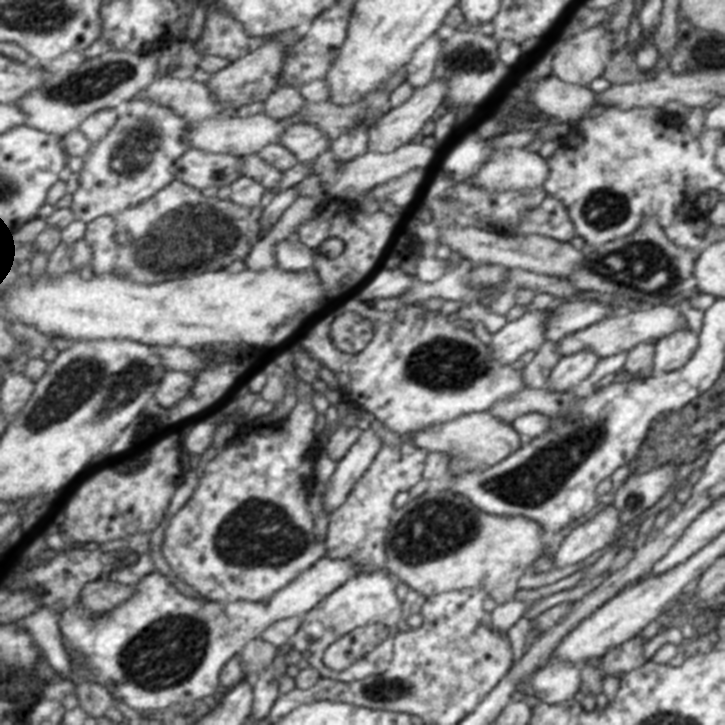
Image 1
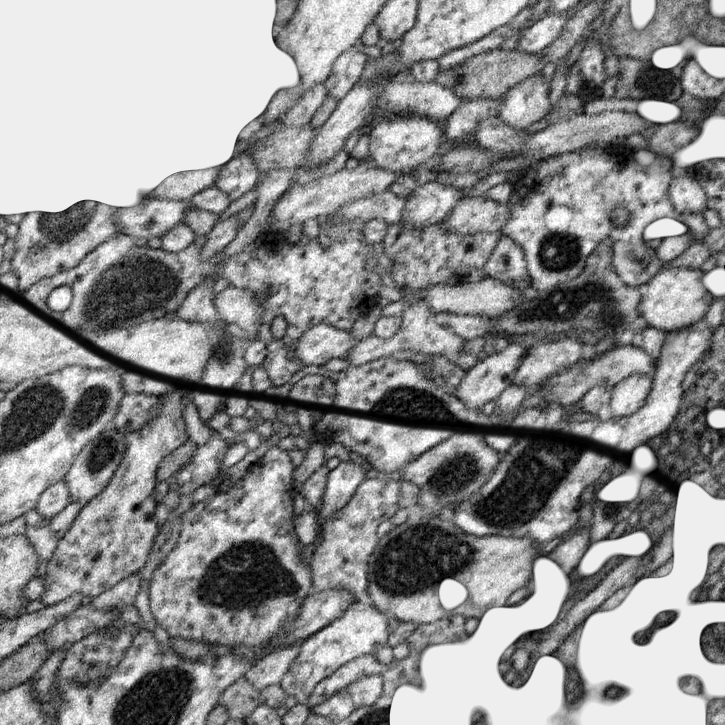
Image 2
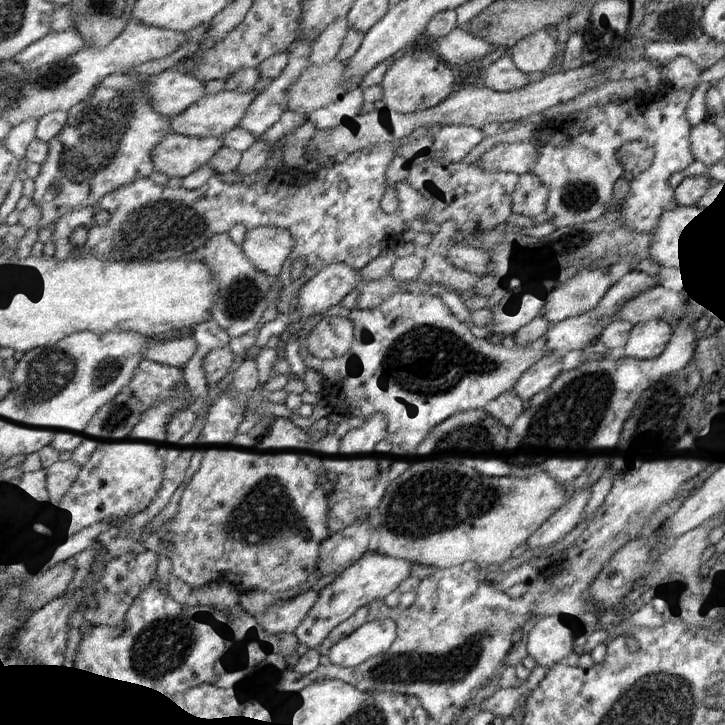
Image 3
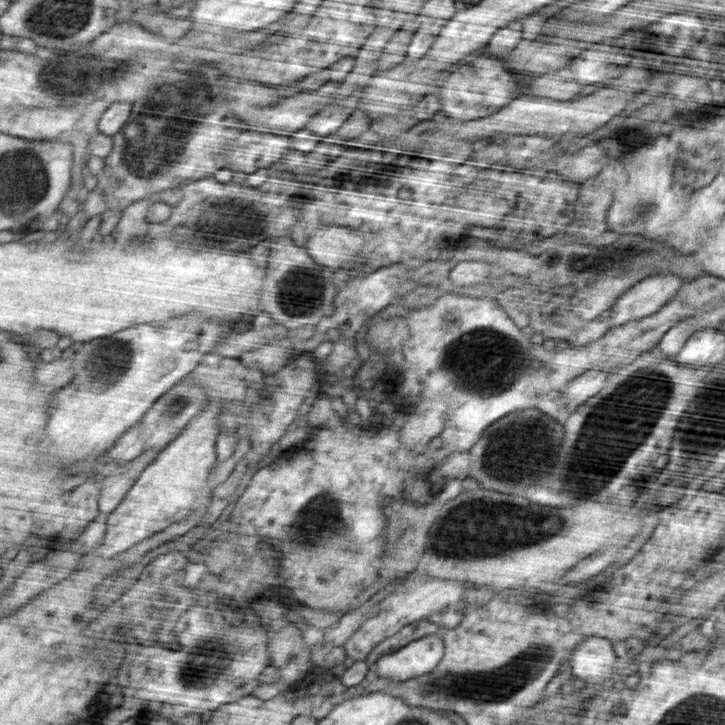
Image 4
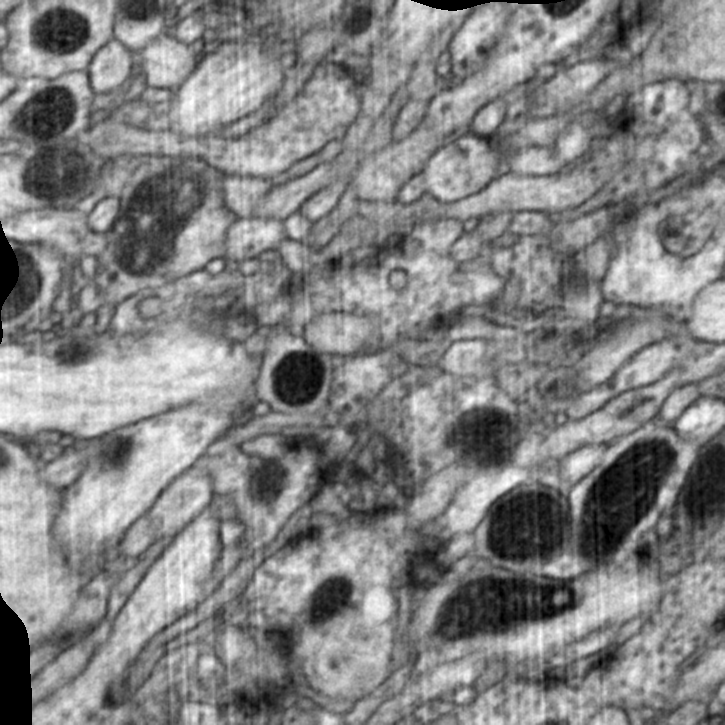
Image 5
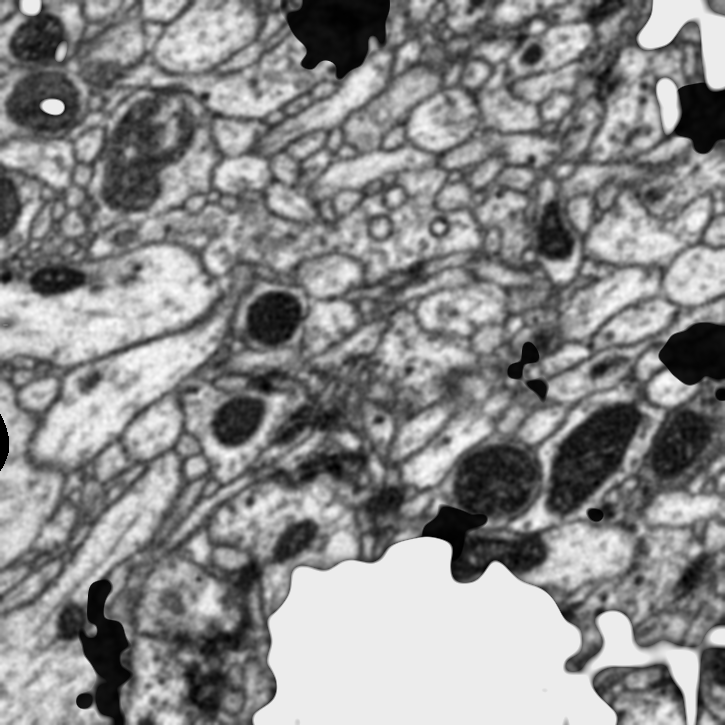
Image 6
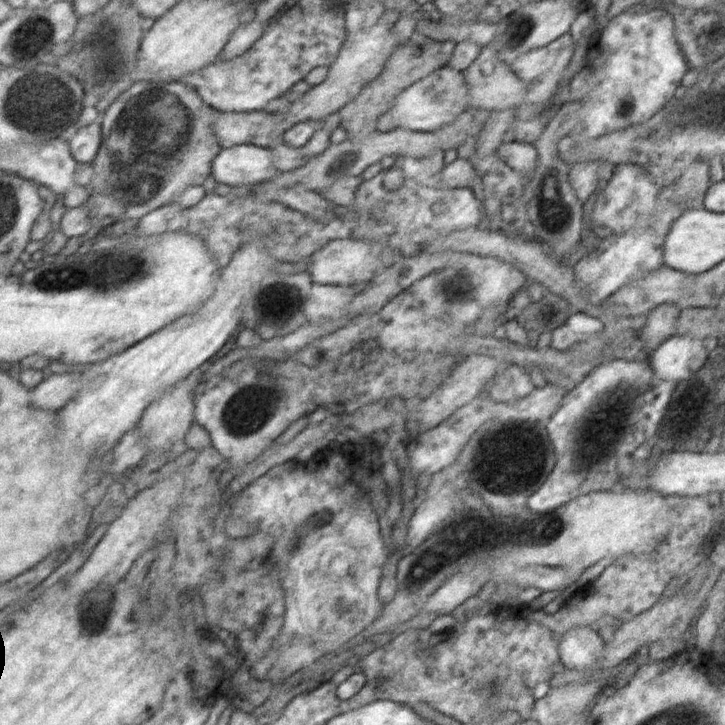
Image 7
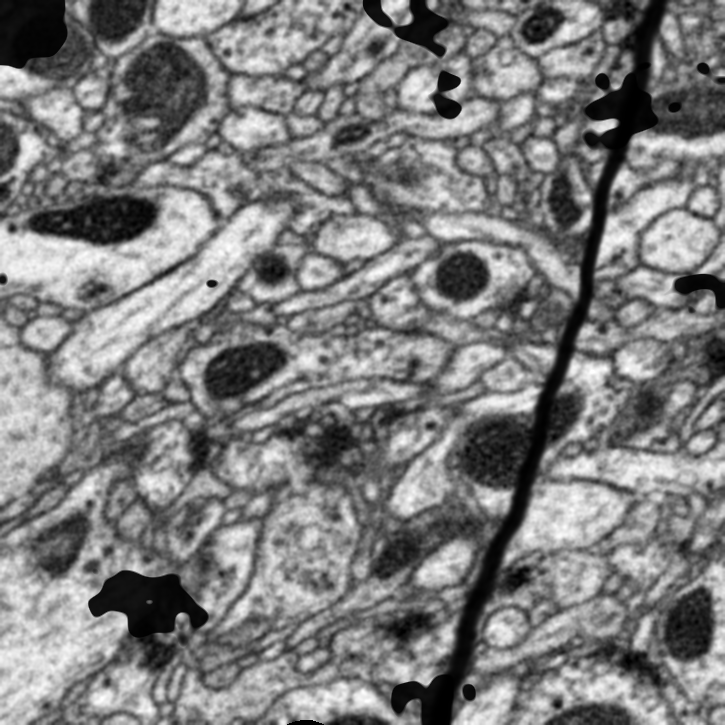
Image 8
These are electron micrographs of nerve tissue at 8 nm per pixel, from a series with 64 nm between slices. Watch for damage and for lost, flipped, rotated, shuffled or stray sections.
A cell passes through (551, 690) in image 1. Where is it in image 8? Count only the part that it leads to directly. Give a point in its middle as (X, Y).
(508, 628)

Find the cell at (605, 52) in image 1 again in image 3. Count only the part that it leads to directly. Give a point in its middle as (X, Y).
(536, 53)

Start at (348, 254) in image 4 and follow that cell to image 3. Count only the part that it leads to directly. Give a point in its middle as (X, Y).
(269, 249)

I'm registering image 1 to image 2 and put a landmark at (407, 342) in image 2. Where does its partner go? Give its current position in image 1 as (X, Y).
(451, 288)

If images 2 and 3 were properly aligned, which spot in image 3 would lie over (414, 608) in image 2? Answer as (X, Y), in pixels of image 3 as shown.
(425, 553)

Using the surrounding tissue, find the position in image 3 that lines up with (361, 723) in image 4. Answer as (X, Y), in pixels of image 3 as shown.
(316, 709)

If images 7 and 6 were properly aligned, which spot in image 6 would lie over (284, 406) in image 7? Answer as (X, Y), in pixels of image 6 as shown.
(273, 418)

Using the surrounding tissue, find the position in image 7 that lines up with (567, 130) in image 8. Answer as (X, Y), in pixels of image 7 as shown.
(547, 133)

